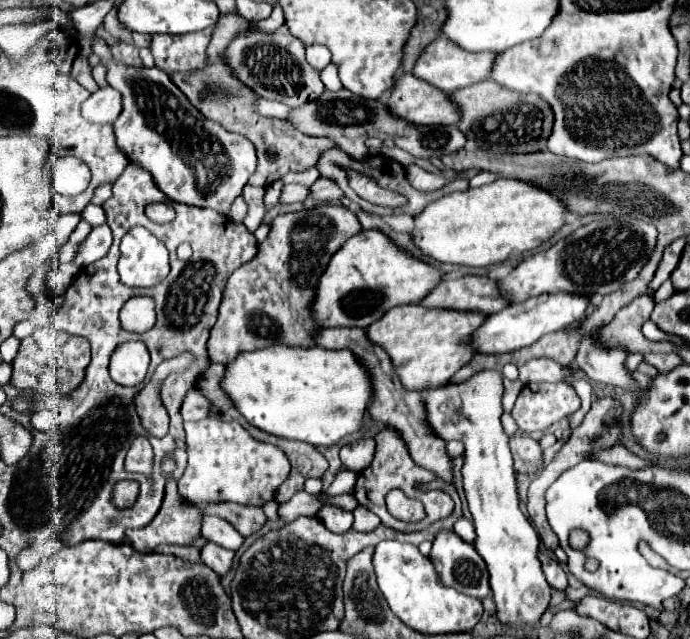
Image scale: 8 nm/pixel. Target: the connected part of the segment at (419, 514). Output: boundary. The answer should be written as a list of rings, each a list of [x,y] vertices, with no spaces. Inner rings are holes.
[[[399,489],[389,491],[385,501],[387,501],[387,511],[401,521],[419,521],[425,515],[423,505],[415,499],[405,497],[405,493]]]

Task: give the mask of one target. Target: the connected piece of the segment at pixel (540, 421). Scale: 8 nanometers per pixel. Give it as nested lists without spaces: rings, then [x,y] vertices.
[[[527,383],[511,411],[525,433],[541,433],[553,423],[573,415],[581,399],[567,383]]]

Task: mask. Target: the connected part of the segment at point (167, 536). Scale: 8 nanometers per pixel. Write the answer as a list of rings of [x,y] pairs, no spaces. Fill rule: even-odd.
[[[169,479],[165,487],[165,499],[161,511],[155,515],[153,523],[143,529],[129,529],[125,535],[131,539],[133,547],[141,553],[149,553],[161,543],[185,545],[193,535],[197,535],[203,511],[193,503],[185,503],[177,491],[177,481]]]

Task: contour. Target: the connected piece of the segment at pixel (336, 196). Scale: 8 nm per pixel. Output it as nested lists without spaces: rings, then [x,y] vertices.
[[[319,177],[313,185],[311,185],[311,195],[317,197],[319,201],[339,201],[343,197],[343,191],[337,187],[337,183],[333,183],[331,179]]]

